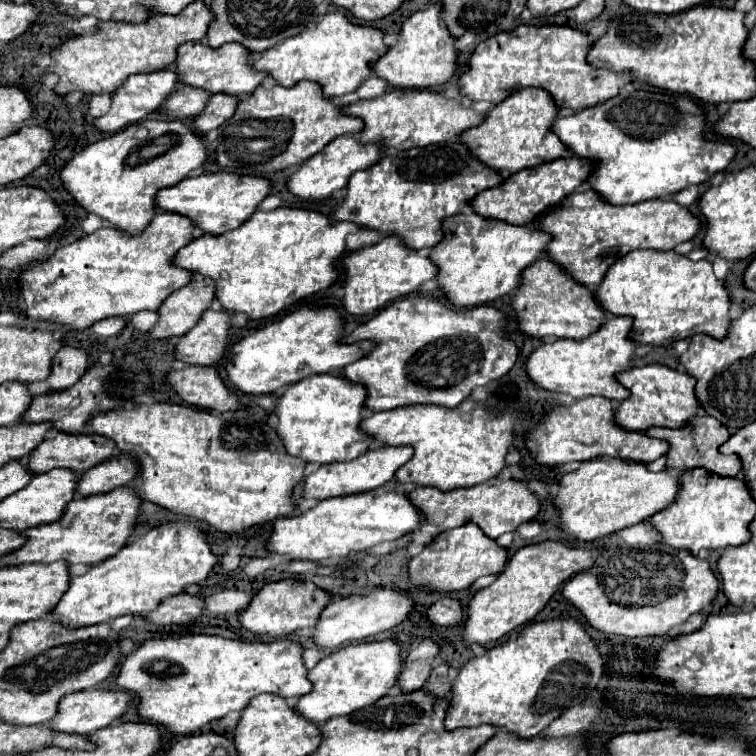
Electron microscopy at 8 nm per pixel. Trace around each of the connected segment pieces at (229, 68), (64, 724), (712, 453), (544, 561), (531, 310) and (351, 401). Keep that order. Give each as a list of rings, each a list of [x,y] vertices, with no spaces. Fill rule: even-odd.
[[[186,42],[178,48],[176,70],[180,72],[180,82],[204,88],[208,92],[226,92],[226,94],[250,94],[254,88],[262,84],[266,72],[260,72],[252,64],[252,50],[244,48],[242,44],[224,44],[222,48],[210,48],[202,42]]]
[[[92,688],[82,692],[72,692],[70,696],[62,698],[62,704],[58,706],[58,716],[50,720],[50,728],[56,728],[60,732],[72,732],[72,734],[94,734],[102,728],[108,728],[114,720],[118,720],[130,706],[136,704],[136,698],[130,692],[124,690],[106,690],[106,688]]]
[[[700,414],[694,420],[690,420],[688,426],[684,428],[650,428],[646,430],[648,436],[652,438],[662,438],[670,442],[670,450],[668,450],[668,468],[670,470],[682,470],[686,468],[708,468],[714,474],[722,474],[722,476],[738,476],[742,472],[742,460],[736,454],[720,454],[720,446],[730,438],[730,432],[724,424],[720,424],[714,416],[706,416]]]
[[[544,540],[538,544],[528,544],[520,548],[500,574],[500,578],[478,590],[468,606],[468,618],[464,622],[464,642],[468,644],[488,644],[496,642],[510,630],[524,622],[530,622],[556,594],[558,586],[570,580],[574,574],[590,570],[594,566],[592,550],[572,548],[558,540]]]
[[[548,256],[538,258],[532,264],[532,268],[528,268],[522,274],[522,284],[514,298],[514,308],[520,330],[526,332],[528,336],[538,338],[556,336],[556,338],[582,340],[598,332],[602,322],[612,316],[600,306],[600,302],[594,296],[594,290],[590,290],[580,282],[574,282],[574,278]]]
[[[318,374],[290,386],[280,396],[280,406],[276,410],[280,420],[276,430],[284,440],[286,452],[292,456],[302,456],[306,462],[320,464],[354,460],[368,452],[374,438],[360,428],[366,398],[368,392],[364,384],[354,384],[338,374]]]

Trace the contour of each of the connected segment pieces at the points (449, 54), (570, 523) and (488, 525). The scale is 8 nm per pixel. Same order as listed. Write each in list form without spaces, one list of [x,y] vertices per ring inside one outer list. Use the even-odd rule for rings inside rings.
[[[430,4],[426,10],[414,12],[402,26],[400,42],[394,44],[376,64],[374,74],[396,88],[434,88],[448,82],[458,72],[456,38],[442,22],[442,8]]]
[[[594,458],[584,462],[578,470],[566,474],[560,480],[560,490],[556,494],[556,506],[560,510],[560,526],[564,528],[566,520],[566,532],[578,540],[598,540],[612,532],[618,532],[622,528],[634,526],[638,522],[644,522],[646,518],[652,518],[662,508],[668,508],[680,494],[682,482],[680,474],[672,474],[668,468],[660,472],[652,472],[648,464],[636,462],[636,460],[620,460],[620,458]]]
[[[508,478],[508,480],[488,480],[486,484],[478,484],[478,486],[470,486],[470,488],[456,488],[450,492],[442,492],[438,488],[416,488],[410,494],[410,500],[414,506],[418,506],[424,514],[428,522],[436,522],[440,524],[444,530],[466,524],[468,520],[478,524],[486,536],[490,538],[498,538],[504,532],[514,532],[520,524],[530,522],[538,516],[540,512],[540,500],[536,498],[536,494],[520,480]]]

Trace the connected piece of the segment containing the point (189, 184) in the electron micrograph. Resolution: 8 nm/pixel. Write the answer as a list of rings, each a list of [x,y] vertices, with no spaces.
[[[208,172],[196,178],[186,178],[172,188],[158,192],[158,208],[168,212],[178,212],[190,216],[194,224],[212,234],[222,234],[226,230],[238,228],[244,224],[258,208],[258,204],[270,194],[272,182],[264,176],[236,174],[236,172]]]

